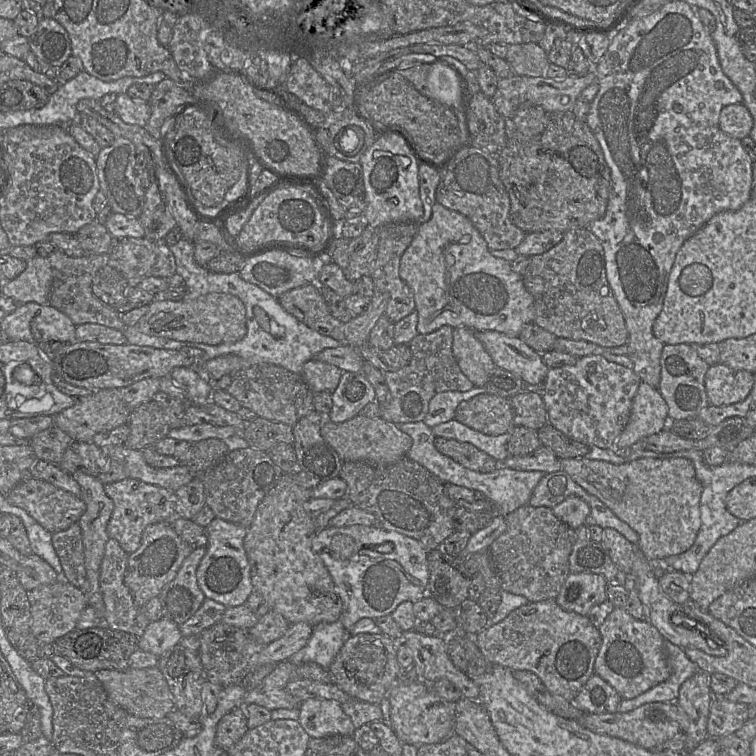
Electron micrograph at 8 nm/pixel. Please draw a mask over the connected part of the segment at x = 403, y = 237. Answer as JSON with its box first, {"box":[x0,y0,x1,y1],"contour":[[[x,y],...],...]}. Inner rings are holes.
{"box":[370,222,417,324],"contour":[[[417,222],[389,223],[379,228],[379,242],[370,277],[373,280],[375,291],[389,294],[390,299],[384,315],[394,324],[415,310],[413,293],[408,285],[400,278],[399,265],[403,253],[415,237],[417,229]]]}

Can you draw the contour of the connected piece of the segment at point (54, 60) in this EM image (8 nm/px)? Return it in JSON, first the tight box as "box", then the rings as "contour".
{"box":[29,17,71,67],"contour":[[[41,17],[36,31],[29,37],[31,51],[38,61],[43,61],[55,67],[60,67],[71,55],[71,43],[65,28],[52,17]]]}

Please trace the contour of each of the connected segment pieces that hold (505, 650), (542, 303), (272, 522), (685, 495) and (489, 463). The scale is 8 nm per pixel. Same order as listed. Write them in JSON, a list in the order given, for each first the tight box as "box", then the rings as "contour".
[{"box":[473,599,602,702],"contour":[[[554,599],[529,602],[473,637],[488,663],[512,671],[531,672],[550,693],[570,702],[574,702],[579,691],[594,674],[594,663],[602,644],[598,628],[587,615],[567,611]]]},{"box":[522,227,628,347],"contour":[[[589,227],[572,228],[564,233],[557,245],[542,254],[531,256],[522,279],[534,299],[535,318],[532,323],[557,337],[585,340],[602,347],[618,347],[628,343],[624,315],[606,277],[602,244]]]},{"box":[244,472,342,627],"contour":[[[305,472],[284,473],[259,503],[244,538],[253,590],[263,596],[269,609],[281,614],[290,624],[306,622],[313,627],[321,622],[335,622],[342,613],[342,600],[336,592],[332,577],[320,555],[312,548],[312,539],[317,534],[316,517],[307,514],[304,503],[312,498],[315,486],[315,479]]]},{"box":[561,457,702,563],"contour":[[[684,457],[639,458],[622,464],[583,458],[561,459],[564,470],[588,493],[599,498],[619,519],[639,536],[638,551],[651,563],[661,563],[666,557],[686,552],[693,545],[701,526],[700,498],[702,486],[694,466]]]},{"box":[434,437,499,472],"contour":[[[435,437],[434,446],[441,454],[477,472],[493,472],[499,467],[496,459],[468,442]]]}]

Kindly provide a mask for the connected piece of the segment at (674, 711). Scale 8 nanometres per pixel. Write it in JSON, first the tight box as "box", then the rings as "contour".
{"box":[577,702,681,750],"contour":[[[676,702],[647,703],[627,713],[584,713],[577,721],[592,732],[619,738],[648,750],[681,732],[680,710]]]}

